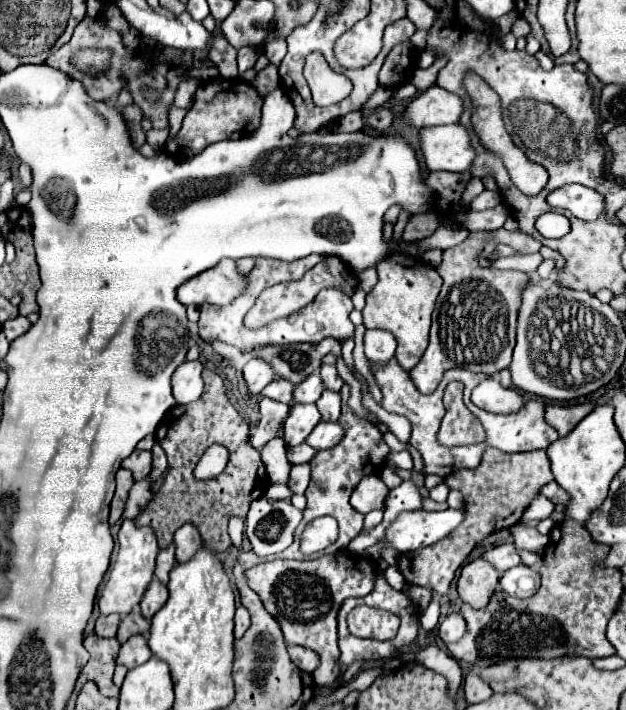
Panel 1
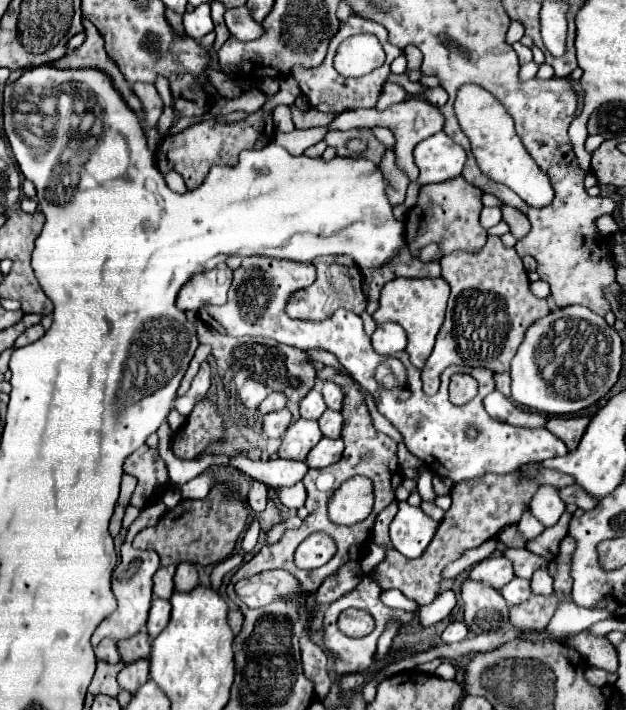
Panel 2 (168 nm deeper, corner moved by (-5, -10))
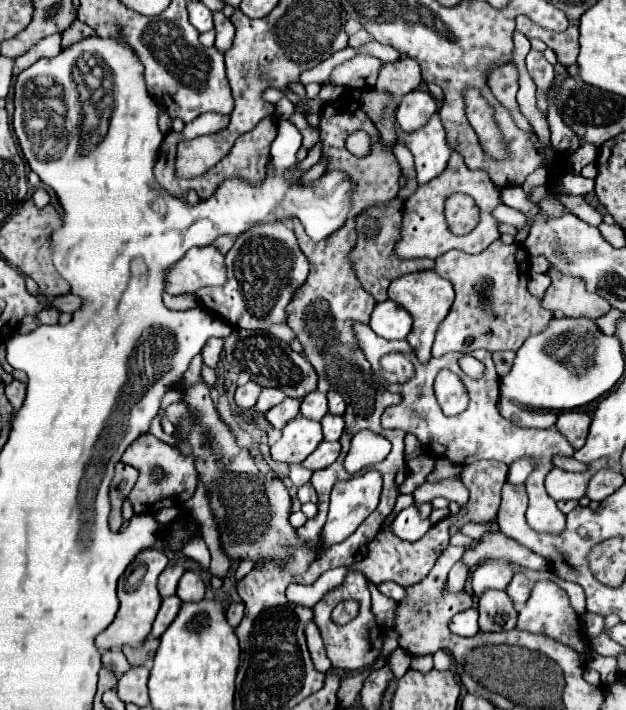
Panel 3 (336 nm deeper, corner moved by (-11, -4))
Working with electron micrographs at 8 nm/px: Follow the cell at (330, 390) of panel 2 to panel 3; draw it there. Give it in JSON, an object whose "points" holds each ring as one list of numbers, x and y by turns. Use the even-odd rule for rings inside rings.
{"points":[[328,391,328,411,330,411,332,415,342,415,344,409,346,409,344,399,342,399,336,391]]}

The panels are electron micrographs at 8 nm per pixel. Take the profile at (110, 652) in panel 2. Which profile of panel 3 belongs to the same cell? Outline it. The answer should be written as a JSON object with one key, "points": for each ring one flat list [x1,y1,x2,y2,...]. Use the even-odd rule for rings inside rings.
{"points":[[120,649,104,651,104,653,102,653,102,665,108,667,108,669,110,669,112,673,116,673,118,677,130,669,130,663,126,661,126,657,124,657,124,653,122,653]]}

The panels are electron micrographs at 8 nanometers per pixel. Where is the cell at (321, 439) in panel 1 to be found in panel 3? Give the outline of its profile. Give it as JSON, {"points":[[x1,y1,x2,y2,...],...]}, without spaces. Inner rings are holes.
{"points":[[322,441,314,453,310,453,304,461,302,461,302,467,310,469,310,471,318,471,318,469,324,469,328,465,332,465,340,455,340,443,334,441,334,443,328,443,328,441]]}

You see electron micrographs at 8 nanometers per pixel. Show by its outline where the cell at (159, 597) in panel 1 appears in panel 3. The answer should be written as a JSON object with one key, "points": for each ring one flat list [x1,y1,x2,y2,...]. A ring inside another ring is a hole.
{"points":[[176,595,166,597,166,599,162,601,162,607,160,607,160,611,158,611,158,617,156,617,154,625,152,625,152,637,160,637,160,635,168,629,168,625,176,619,176,615,178,615,178,611,180,611,180,605,182,605,182,601,180,601,180,597,176,597]]}

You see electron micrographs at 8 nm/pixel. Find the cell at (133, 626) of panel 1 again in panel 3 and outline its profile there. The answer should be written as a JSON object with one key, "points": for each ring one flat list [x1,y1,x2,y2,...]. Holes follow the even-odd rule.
{"points":[[148,637,140,647,122,647,122,653,126,655,126,659,132,667,138,667,138,665,146,665,146,661,150,661,154,657,156,647,158,647,158,639]]}

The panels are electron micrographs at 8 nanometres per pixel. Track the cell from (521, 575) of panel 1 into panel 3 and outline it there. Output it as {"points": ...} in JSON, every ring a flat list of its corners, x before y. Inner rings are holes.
{"points":[[514,575,512,581,510,581,510,585,506,587,506,593,514,601,514,605,520,607,520,605,524,605,528,601,530,587,532,587,532,583,524,575]]}

